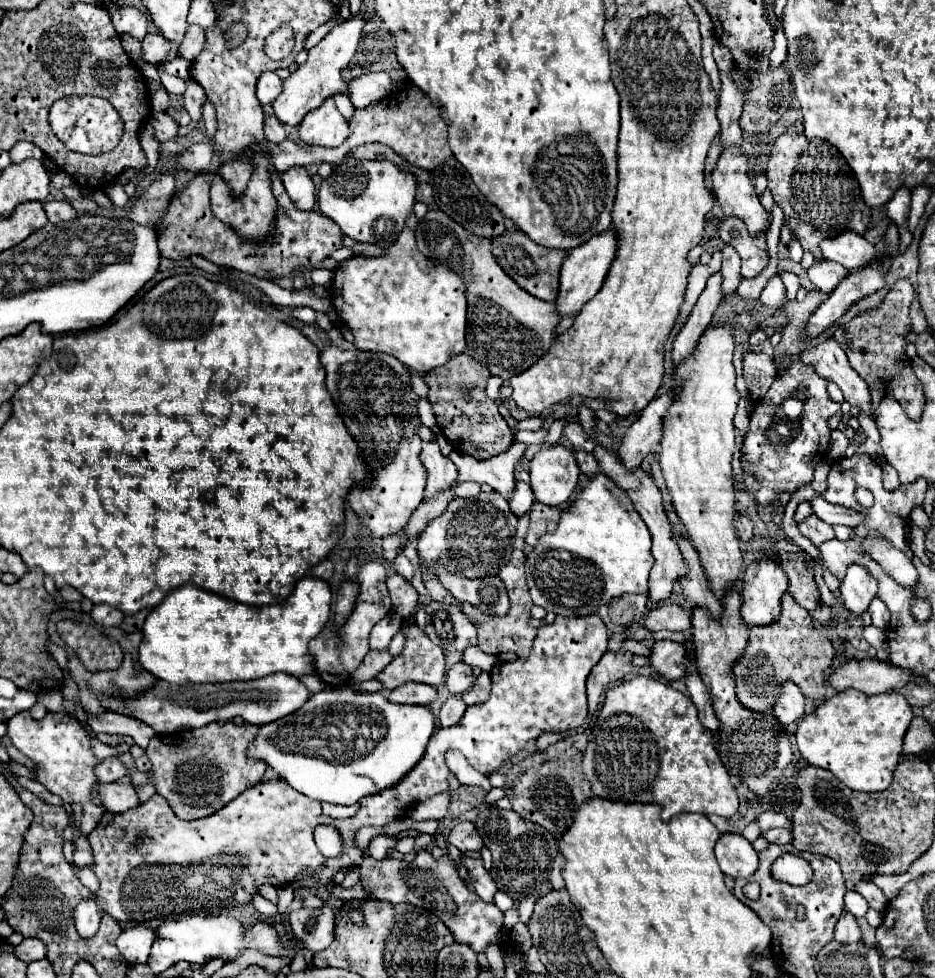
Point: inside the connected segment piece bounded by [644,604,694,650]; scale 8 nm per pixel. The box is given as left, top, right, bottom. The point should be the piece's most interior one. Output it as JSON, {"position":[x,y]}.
{"position":[671,617]}

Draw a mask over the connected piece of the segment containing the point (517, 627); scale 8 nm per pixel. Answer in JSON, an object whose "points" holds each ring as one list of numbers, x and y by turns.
{"points":[[528,514,518,518,518,528,516,528,516,536,514,536,514,546,512,546,512,558,510,562,500,570,500,578,506,584,508,596,510,596,510,612,508,616,488,616,488,614,480,614,480,610,476,610,476,606,464,606,462,604,462,612,476,624,478,628,478,648,484,650,486,654,504,654,504,652,516,652,518,658,528,658,528,652,532,648,534,638,538,636,538,630,530,626,530,608,532,608,532,600,528,594,528,586,526,586,526,576,524,576,524,536,528,530]]}

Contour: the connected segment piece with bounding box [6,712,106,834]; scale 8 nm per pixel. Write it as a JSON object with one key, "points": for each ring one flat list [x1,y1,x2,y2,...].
{"points":[[20,712,16,714,14,718,8,720,8,736,12,740,12,744,26,756,32,758,32,762,36,762,38,766,38,782,44,784,52,794,58,794,64,802,78,802,84,806,84,816,82,816,82,824,80,824,80,832,82,834,90,834,92,828,95,828,106,812,106,809,102,804,96,804,93,802,93,798,90,798,90,792,92,792,92,786,98,782,96,774,94,774,94,768,100,764,100,760,96,758,96,754,92,752,92,746,90,746,90,740,88,740,88,734,86,730,80,726,80,722,70,716,68,712,48,712,42,720,34,720,28,712]]}

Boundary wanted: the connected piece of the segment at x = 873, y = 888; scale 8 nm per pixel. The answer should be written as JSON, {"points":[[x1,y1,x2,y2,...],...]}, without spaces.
{"points":[[860,880,860,882,854,886,854,890,866,898,866,902,870,904,870,908,880,910,880,912,882,912,882,910,886,910,888,900,884,898,884,892,882,892,882,890,880,890,880,888,878,888,874,882]]}

